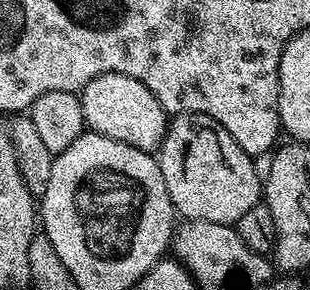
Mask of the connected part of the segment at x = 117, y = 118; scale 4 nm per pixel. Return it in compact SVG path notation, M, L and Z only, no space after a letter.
M105 74L96 76L80 92L84 120L93 133L103 134L112 140L120 140L124 144L132 144L132 148L157 151L162 145L162 137L166 134L168 115L166 110L152 96L140 80L132 80L132 76L123 74Z

